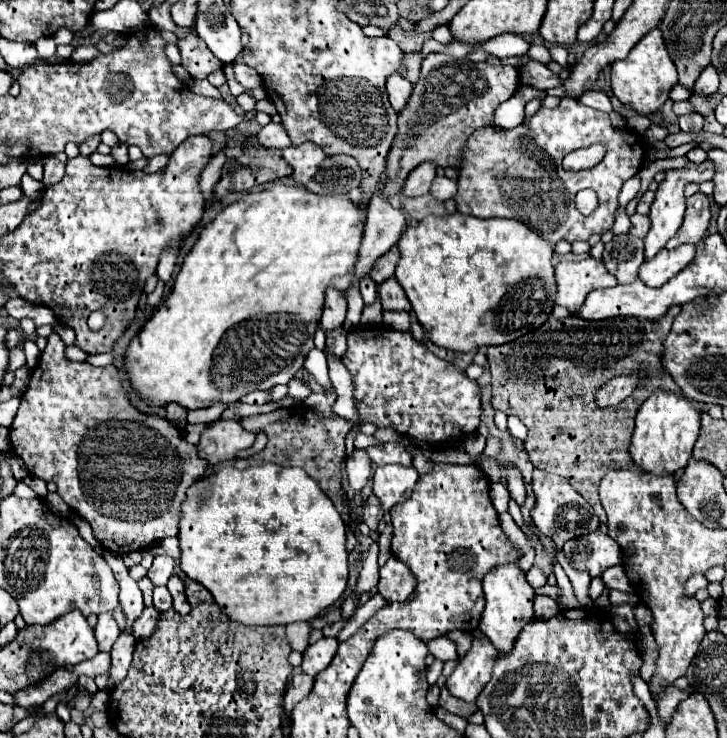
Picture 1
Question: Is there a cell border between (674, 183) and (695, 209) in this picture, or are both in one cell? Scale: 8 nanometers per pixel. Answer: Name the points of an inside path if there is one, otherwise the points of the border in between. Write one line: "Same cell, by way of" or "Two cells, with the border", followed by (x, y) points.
Two cells, with the border (665, 248), (666, 243), (678, 232), (678, 229), (680, 229), (680, 227), (682, 226), (684, 215), (686, 212), (687, 199)

